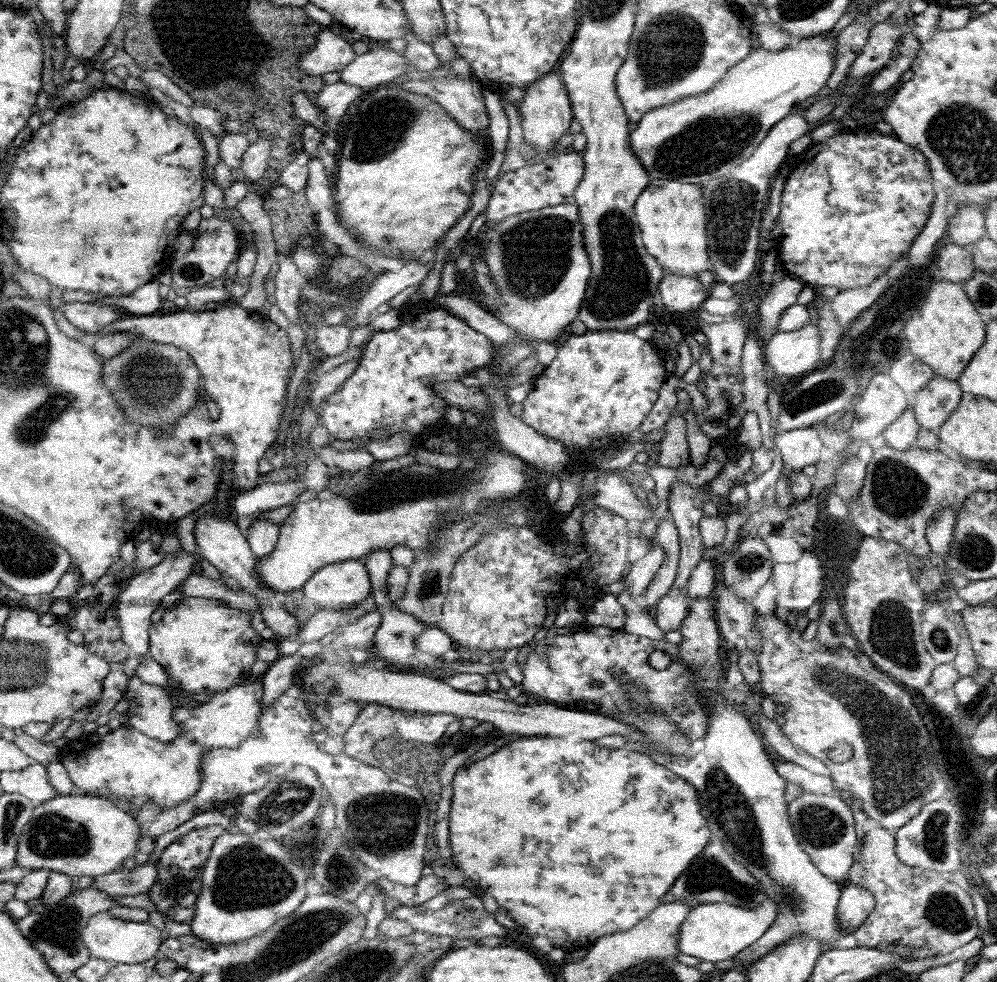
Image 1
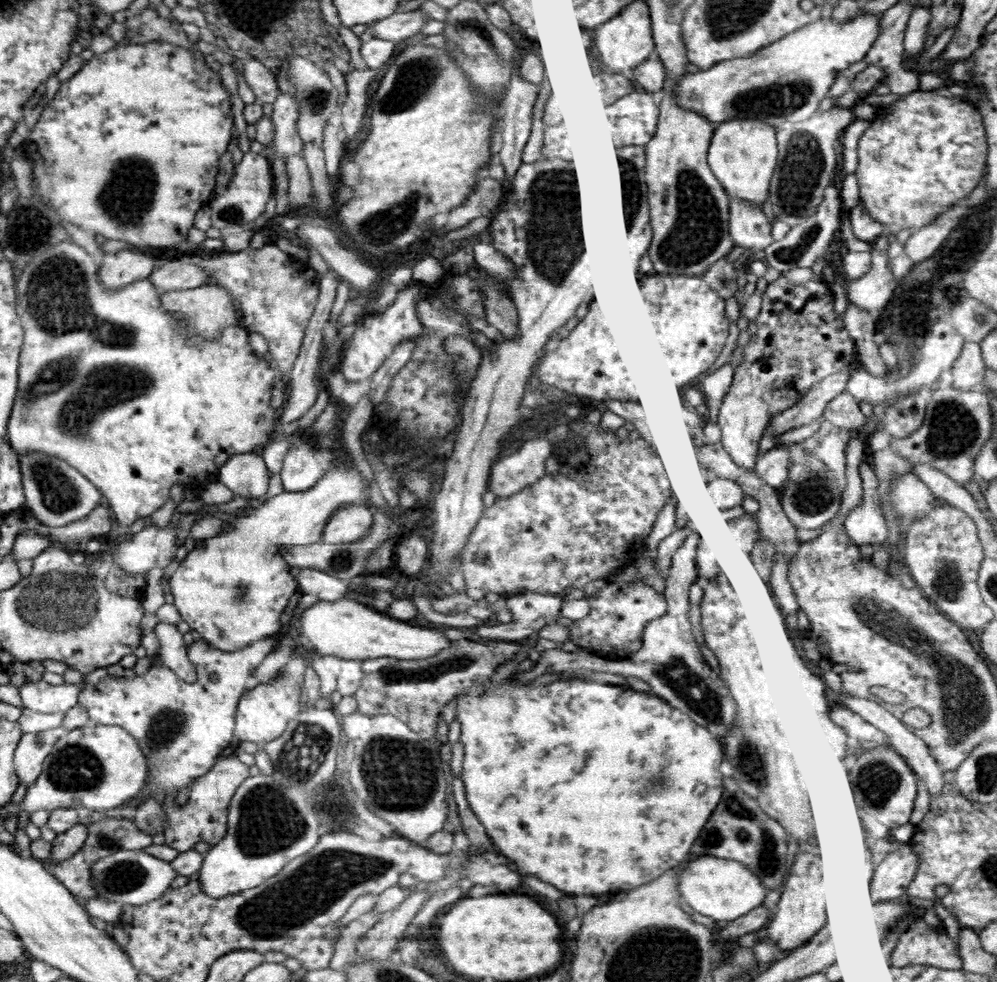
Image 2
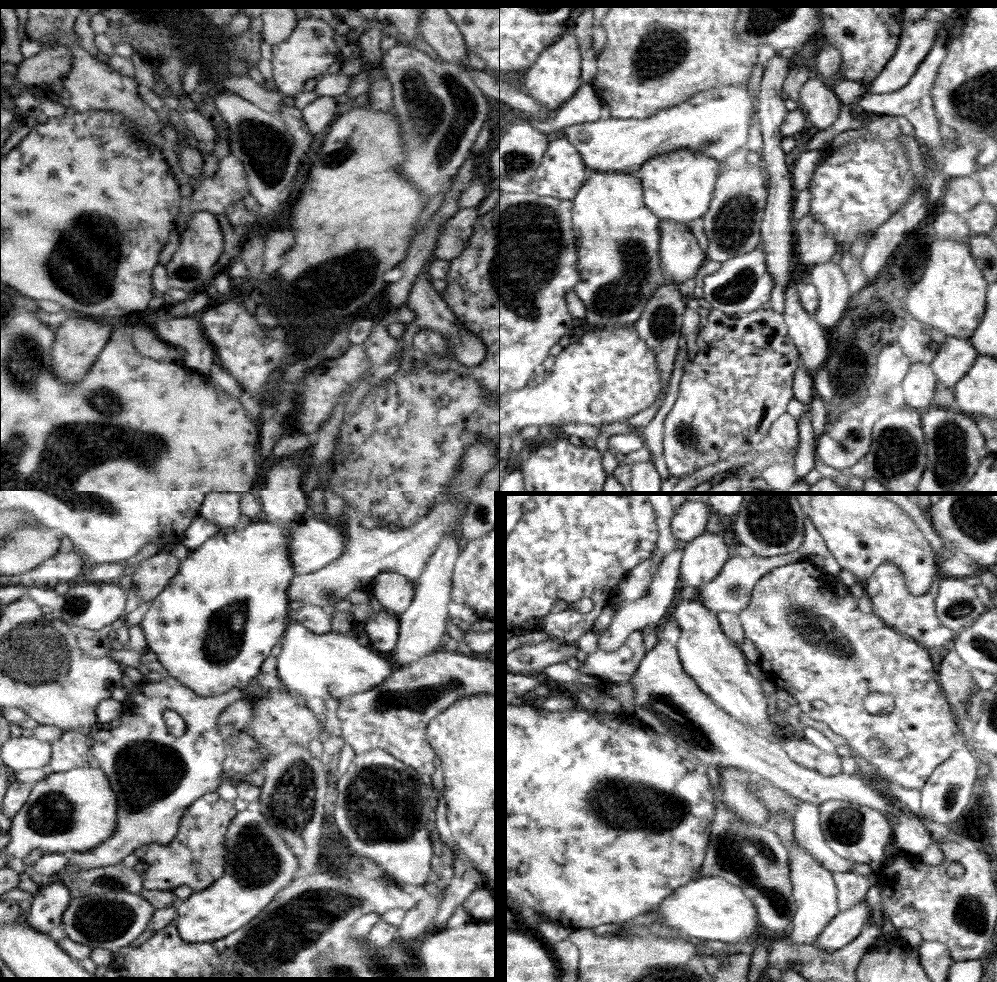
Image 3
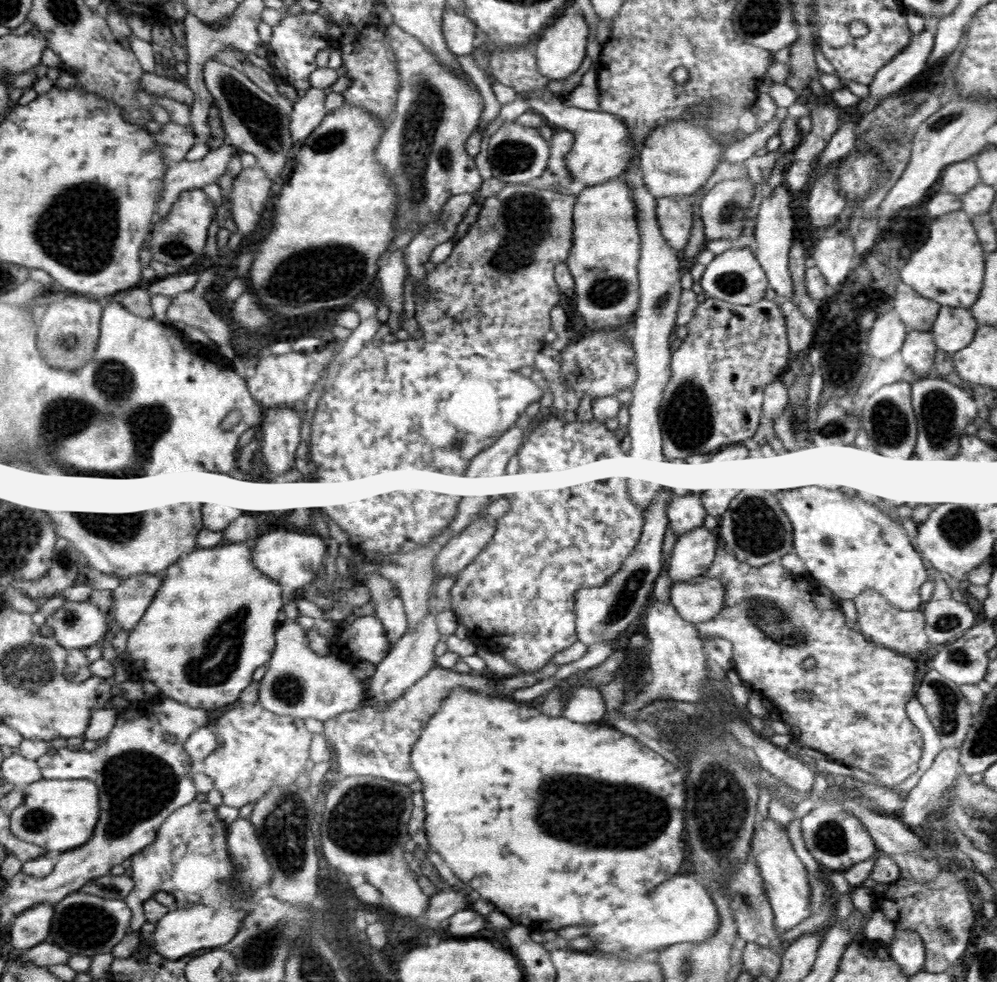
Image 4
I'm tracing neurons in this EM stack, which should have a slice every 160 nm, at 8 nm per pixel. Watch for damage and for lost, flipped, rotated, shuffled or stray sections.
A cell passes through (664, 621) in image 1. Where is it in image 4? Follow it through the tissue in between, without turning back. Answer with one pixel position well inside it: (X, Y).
(693, 552)

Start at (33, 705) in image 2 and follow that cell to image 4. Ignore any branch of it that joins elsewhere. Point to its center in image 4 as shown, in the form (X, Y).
(17, 770)

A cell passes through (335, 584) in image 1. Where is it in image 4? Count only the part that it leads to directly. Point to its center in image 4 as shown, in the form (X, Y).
(296, 559)

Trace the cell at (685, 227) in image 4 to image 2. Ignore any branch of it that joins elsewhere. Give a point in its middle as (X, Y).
(749, 227)

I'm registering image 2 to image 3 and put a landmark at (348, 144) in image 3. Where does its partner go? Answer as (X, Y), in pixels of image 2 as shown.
(392, 96)

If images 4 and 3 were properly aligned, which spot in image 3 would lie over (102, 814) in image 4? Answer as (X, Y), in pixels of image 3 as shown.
(113, 806)

